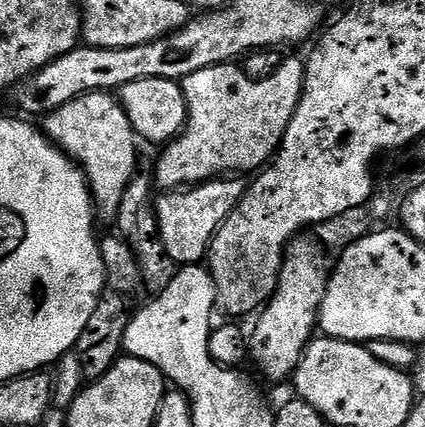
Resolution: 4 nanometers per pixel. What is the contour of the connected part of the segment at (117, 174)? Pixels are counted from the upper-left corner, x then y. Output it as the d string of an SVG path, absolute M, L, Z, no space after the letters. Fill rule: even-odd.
M108 91L84 93L62 107L49 109L42 121L44 136L80 166L92 194L95 216L108 223L115 222L122 195L126 195L126 187L138 172L138 138L119 100Z

